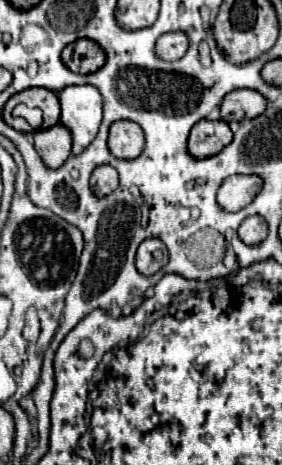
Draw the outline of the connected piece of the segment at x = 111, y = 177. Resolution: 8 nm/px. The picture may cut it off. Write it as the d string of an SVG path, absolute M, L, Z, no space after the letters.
M100 165L90 177L90 189L96 197L106 197L118 187L118 173L110 165Z

